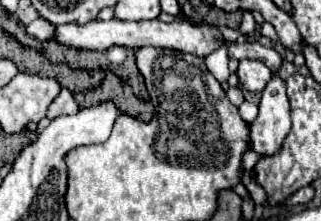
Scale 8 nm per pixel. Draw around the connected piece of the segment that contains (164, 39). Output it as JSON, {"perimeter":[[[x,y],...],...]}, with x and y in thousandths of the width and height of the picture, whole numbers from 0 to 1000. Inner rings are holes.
{"perimeter":[[[287,90],[268,109],[181,109],[168,118],[168,163],[162,181],[212,208],[212,217],[243,217],[243,226],[299,226],[299,235],[324,235],[343,208],[399,208],[399,217],[442,217],[442,208],[480,208],[480,217],[536,217],[536,226],[561,226],[561,235],[592,235],[611,244],[623,262],[636,262],[642,244],[667,235],[673,217],[692,208],[698,172],[685,154],[679,127],[667,118],[604,118],[579,90],[548,90],[536,109],[498,100],[498,90],[436,90],[436,100],[380,100],[380,90]]]}

